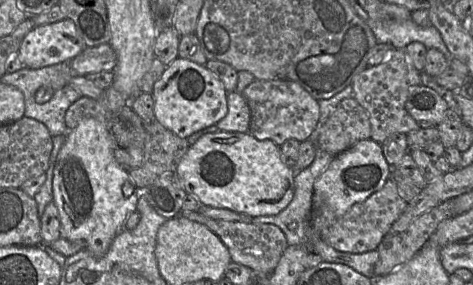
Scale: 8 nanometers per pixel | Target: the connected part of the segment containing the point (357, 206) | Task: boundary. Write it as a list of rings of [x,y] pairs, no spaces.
[[[389,177],[380,190],[371,194],[363,202],[355,203],[333,224],[323,228],[321,239],[340,252],[360,254],[377,250],[383,238],[390,232],[393,223],[407,207],[407,204],[399,195],[395,181]]]

